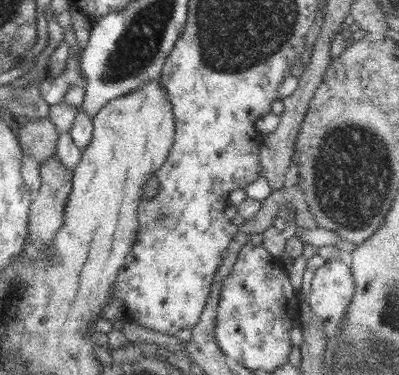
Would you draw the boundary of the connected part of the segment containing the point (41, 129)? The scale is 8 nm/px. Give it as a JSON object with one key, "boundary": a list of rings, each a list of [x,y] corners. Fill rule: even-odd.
{"boundary":[[[49,117],[22,119],[18,132],[22,153],[30,155],[39,165],[55,155],[59,132]]]}

